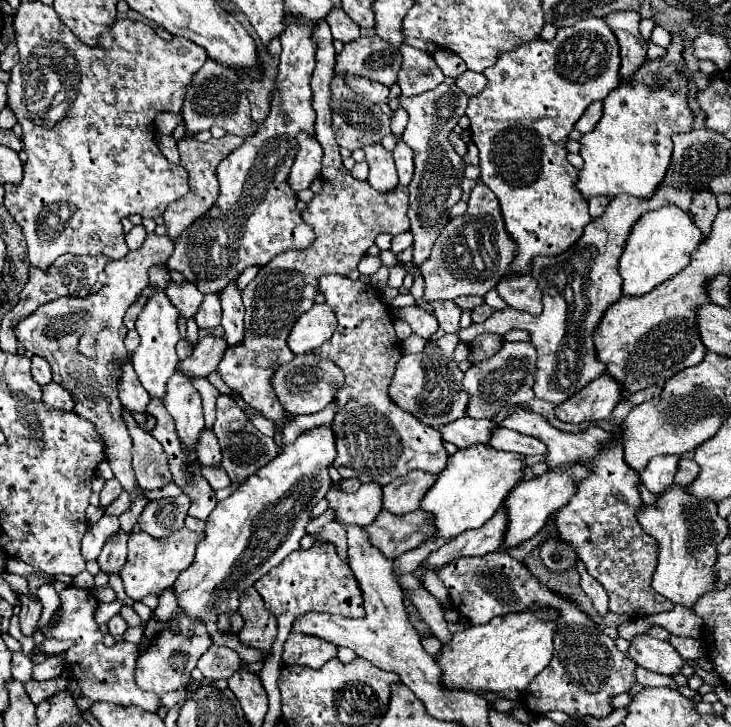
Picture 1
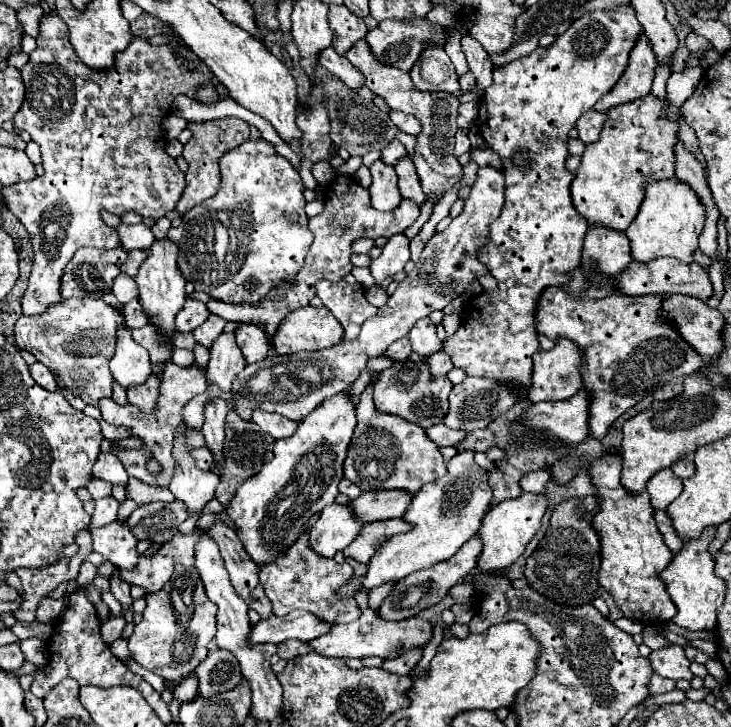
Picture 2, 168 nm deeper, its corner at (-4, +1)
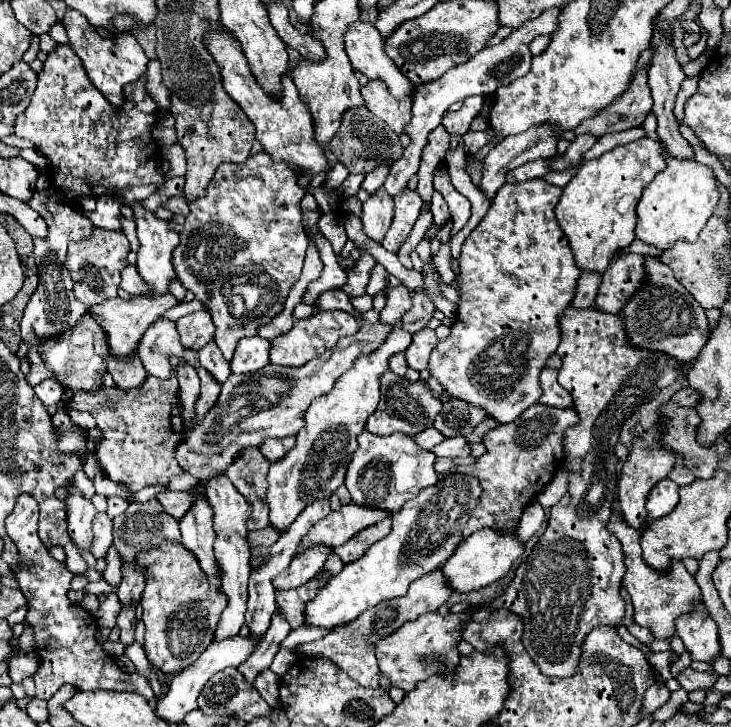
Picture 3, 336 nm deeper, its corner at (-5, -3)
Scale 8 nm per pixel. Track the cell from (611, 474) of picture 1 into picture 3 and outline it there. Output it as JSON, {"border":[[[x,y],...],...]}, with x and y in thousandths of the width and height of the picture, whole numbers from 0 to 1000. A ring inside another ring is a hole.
{"border":[[[837,703],[834,719],[832,719],[832,730],[845,739],[845,744],[851,747],[854,763],[856,763],[856,772],[854,772],[854,774],[856,774],[856,788],[854,788],[854,794],[851,794],[851,807],[859,813],[859,818],[862,818],[862,824],[865,824],[865,832],[867,832],[867,854],[870,854],[873,860],[889,865],[889,868],[897,873],[897,879],[914,879],[914,876],[919,876],[919,873],[925,871],[925,865],[922,865],[922,851],[930,849],[930,846],[936,846],[936,843],[941,843],[941,840],[947,838],[947,829],[949,829],[952,824],[958,824],[960,818],[958,818],[958,810],[955,810],[949,794],[938,785],[938,780],[936,780],[930,772],[917,774],[917,785],[911,785],[911,791],[900,791],[900,785],[889,785],[889,780],[884,780],[884,772],[878,769],[878,755],[876,755],[873,741],[876,741],[876,733],[884,730],[886,717],[892,717],[892,714],[884,714],[884,719],[881,719],[876,728],[865,728],[859,719],[854,719],[854,711],[851,711],[845,703]]]}

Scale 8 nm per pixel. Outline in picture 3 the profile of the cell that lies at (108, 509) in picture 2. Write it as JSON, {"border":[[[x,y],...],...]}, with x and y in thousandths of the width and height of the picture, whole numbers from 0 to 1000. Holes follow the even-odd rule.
{"border":[[[134,706],[126,722],[126,763],[131,769],[142,766],[148,752],[153,750],[153,714],[145,706]]]}

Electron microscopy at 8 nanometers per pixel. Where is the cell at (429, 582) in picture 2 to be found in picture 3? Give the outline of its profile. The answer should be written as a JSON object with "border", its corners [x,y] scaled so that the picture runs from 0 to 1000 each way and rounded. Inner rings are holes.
{"border":[[[605,783],[591,785],[588,791],[577,791],[577,796],[569,796],[566,802],[561,802],[561,810],[553,821],[534,824],[528,829],[517,829],[517,835],[506,835],[506,840],[498,840],[490,851],[484,851],[476,860],[460,862],[443,879],[408,887],[408,895],[413,901],[424,901],[424,904],[446,904],[454,912],[460,912],[465,920],[471,920],[482,934],[495,939],[498,945],[517,945],[517,915],[514,915],[514,904],[509,898],[512,882],[539,871],[555,854],[566,854],[580,843],[599,840],[599,835],[605,829],[610,829],[616,818],[618,818],[618,813],[616,813],[616,807],[610,807]]]}

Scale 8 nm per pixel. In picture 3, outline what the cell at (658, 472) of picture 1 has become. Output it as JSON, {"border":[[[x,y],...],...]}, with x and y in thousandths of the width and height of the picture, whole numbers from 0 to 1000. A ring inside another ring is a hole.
{"border":[[[906,659],[900,667],[892,670],[884,689],[884,700],[892,714],[914,708],[927,695],[927,673],[930,670],[919,659]]]}

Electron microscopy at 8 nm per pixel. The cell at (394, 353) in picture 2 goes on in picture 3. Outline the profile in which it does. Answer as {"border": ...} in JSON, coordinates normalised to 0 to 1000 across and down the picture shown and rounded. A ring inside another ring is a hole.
{"border":[[[544,486],[544,488],[536,488],[534,491],[534,510],[539,510],[542,516],[553,516],[555,513],[555,491],[553,486]]]}

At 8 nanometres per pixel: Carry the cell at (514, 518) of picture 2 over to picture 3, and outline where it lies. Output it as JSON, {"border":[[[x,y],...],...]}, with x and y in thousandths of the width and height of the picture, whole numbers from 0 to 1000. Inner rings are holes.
{"border":[[[659,728],[643,739],[637,739],[624,752],[621,763],[607,774],[605,785],[621,813],[637,816],[637,813],[648,813],[648,810],[657,810],[668,802],[687,796],[714,761],[717,761],[717,747],[709,741],[706,728],[698,730],[698,736],[681,736],[681,730]]]}

